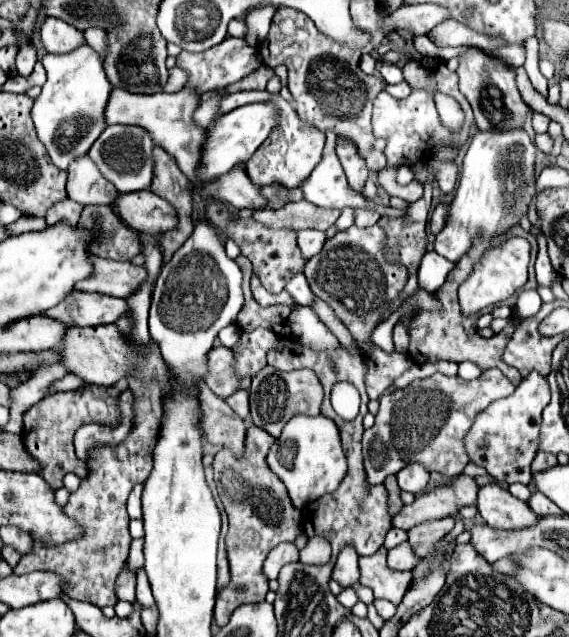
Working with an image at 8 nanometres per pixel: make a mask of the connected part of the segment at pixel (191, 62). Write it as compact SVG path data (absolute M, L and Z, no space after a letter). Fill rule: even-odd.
M226 37L220 45L204 51L204 53L182 51L178 55L178 67L186 69L188 75L190 75L188 85L198 89L200 93L206 93L206 91L212 91L212 89L222 89L230 83L236 83L236 81L244 79L246 75L254 73L260 65L262 65L262 59L258 51L247 45L243 38L236 37Z

